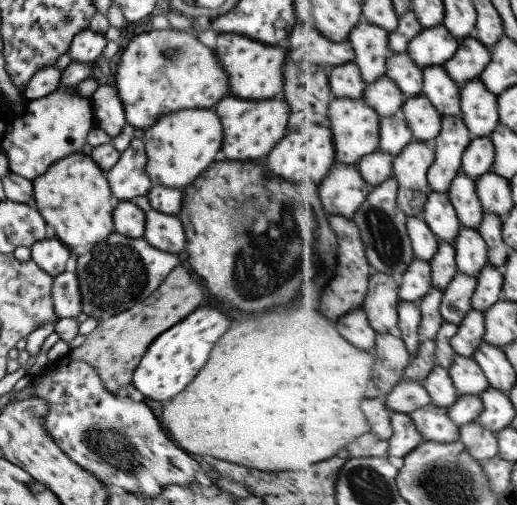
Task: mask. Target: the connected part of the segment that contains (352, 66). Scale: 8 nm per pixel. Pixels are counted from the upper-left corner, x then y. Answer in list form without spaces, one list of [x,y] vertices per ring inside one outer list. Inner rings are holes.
[[[352,62],[331,68],[329,81],[336,97],[349,99],[363,98],[368,85],[363,79],[360,66]]]

